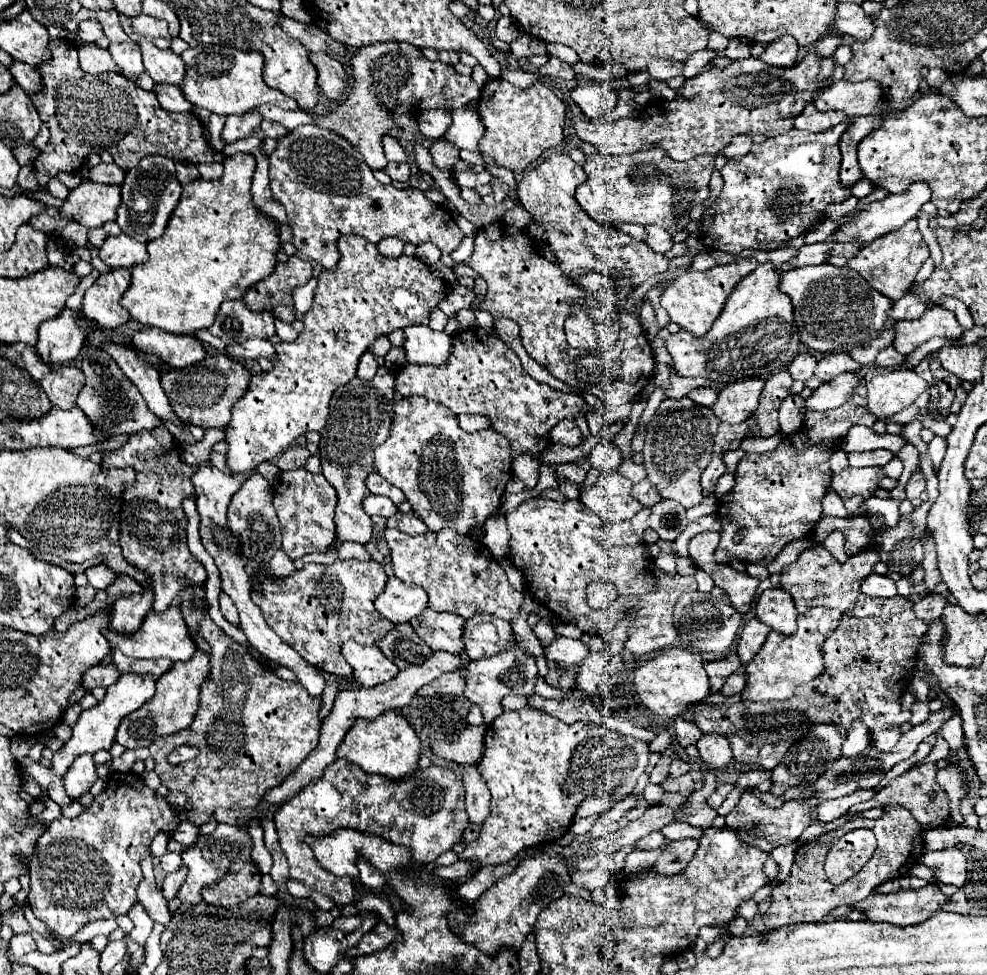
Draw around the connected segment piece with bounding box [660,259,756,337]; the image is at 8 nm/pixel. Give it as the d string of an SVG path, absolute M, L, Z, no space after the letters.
M740 259L736 263L718 265L708 271L682 273L664 289L660 297L660 305L668 311L674 323L678 323L682 329L700 337L712 327L712 323L718 317L718 311L724 307L724 301L730 295L730 291L736 287L736 283L742 277L746 277L754 267L756 267L756 259Z

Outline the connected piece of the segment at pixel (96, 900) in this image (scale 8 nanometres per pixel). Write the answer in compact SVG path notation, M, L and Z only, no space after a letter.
M112 773L110 779L106 781L104 791L102 791L98 797L94 797L94 801L92 801L92 805L90 805L88 809L84 809L76 819L64 819L64 817L54 819L54 821L50 823L50 827L48 827L48 829L42 833L42 837L38 839L36 849L34 849L34 857L30 859L30 895L28 895L28 905L32 907L34 915L36 915L42 923L46 923L58 937L74 937L74 935L76 935L84 925L88 925L90 921L96 921L96 919L110 919L110 917L114 917L114 915L128 913L128 911L134 907L134 903L136 903L136 887L138 887L138 883L144 879L142 869L140 869L140 859L144 859L144 857L150 853L150 843L152 843L152 839L154 839L158 833L166 833L168 837L172 837L174 829L176 829L178 823L180 823L180 819L176 817L178 811L180 811L180 809L174 809L174 807L166 801L166 797L162 797L162 795L158 795L154 789L150 789L150 787L144 783L142 777L138 777L138 775L134 775L134 773Z

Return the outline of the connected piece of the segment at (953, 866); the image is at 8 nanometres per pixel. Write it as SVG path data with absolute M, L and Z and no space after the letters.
M944 849L944 851L924 851L920 863L930 867L938 879L938 883L950 883L956 887L964 887L968 880L967 859L960 849Z

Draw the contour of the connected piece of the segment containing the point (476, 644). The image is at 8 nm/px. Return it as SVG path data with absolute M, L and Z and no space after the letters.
M474 615L464 627L464 651L471 660L504 653L514 643L514 631L508 621L492 615Z

